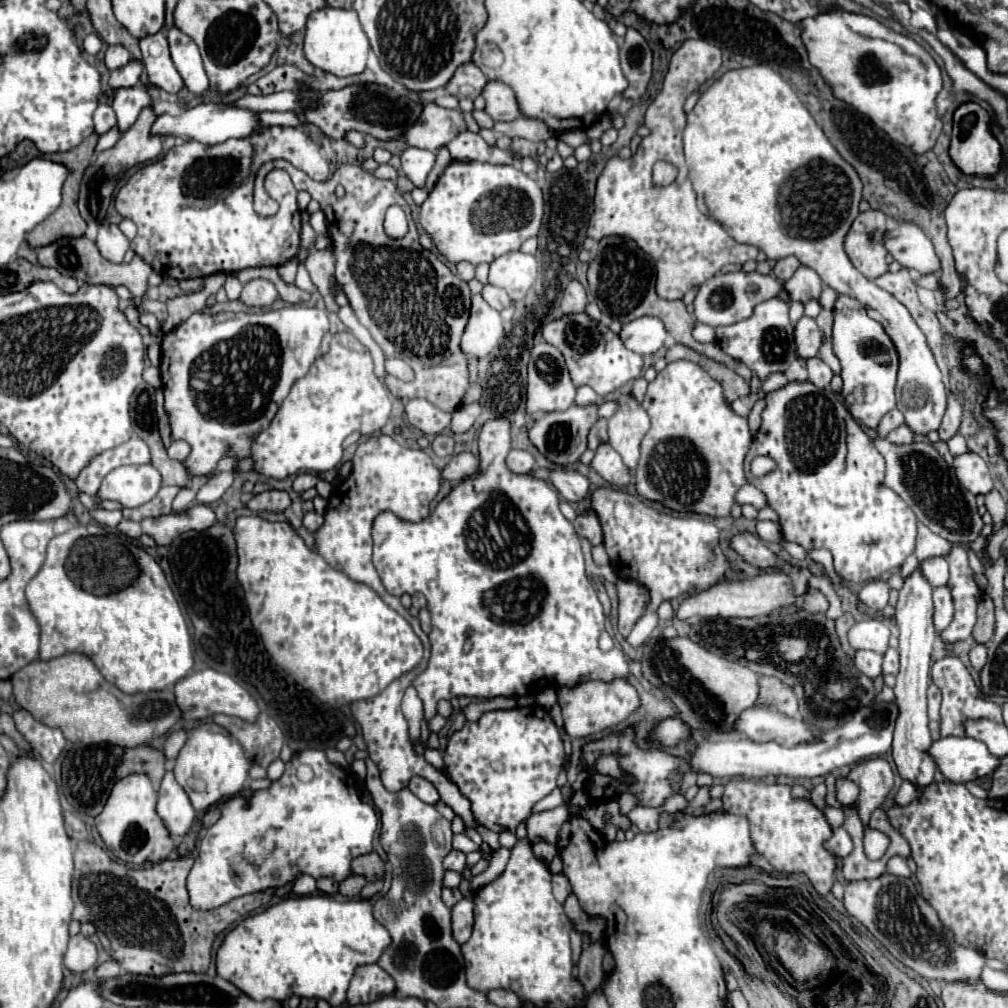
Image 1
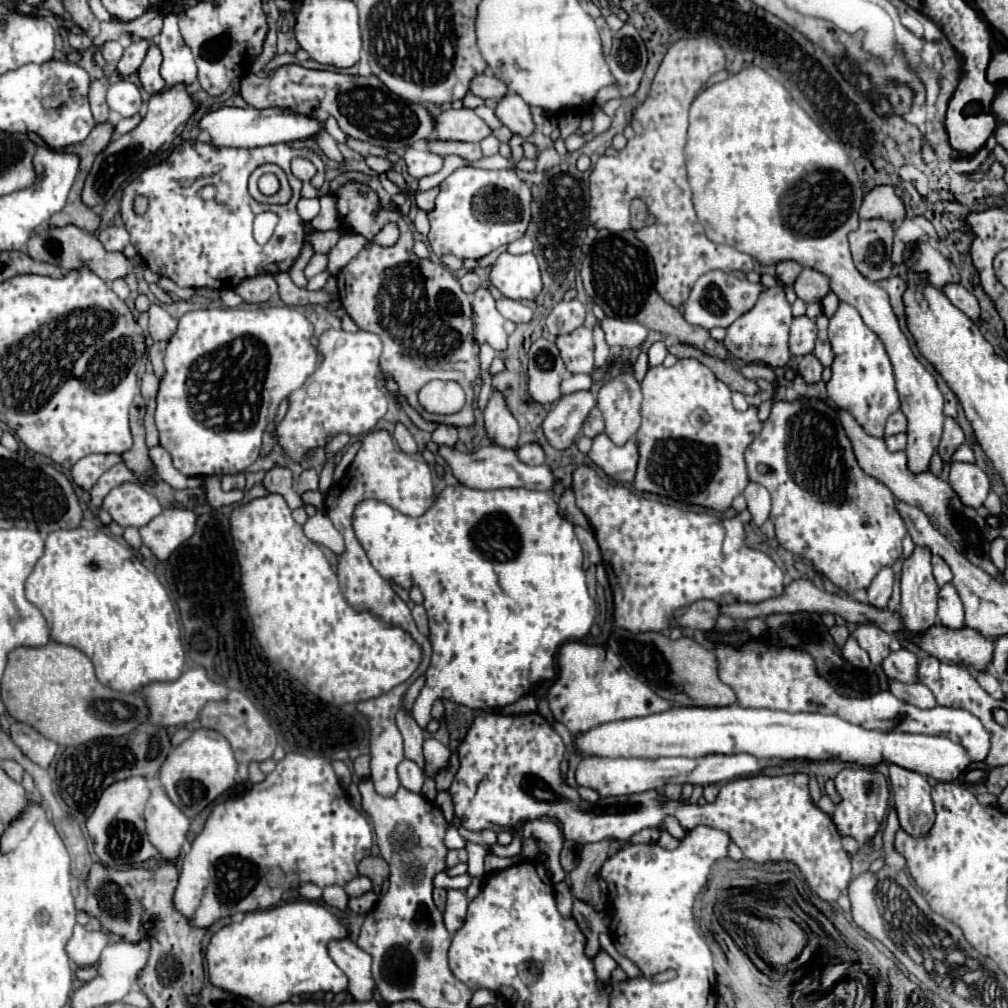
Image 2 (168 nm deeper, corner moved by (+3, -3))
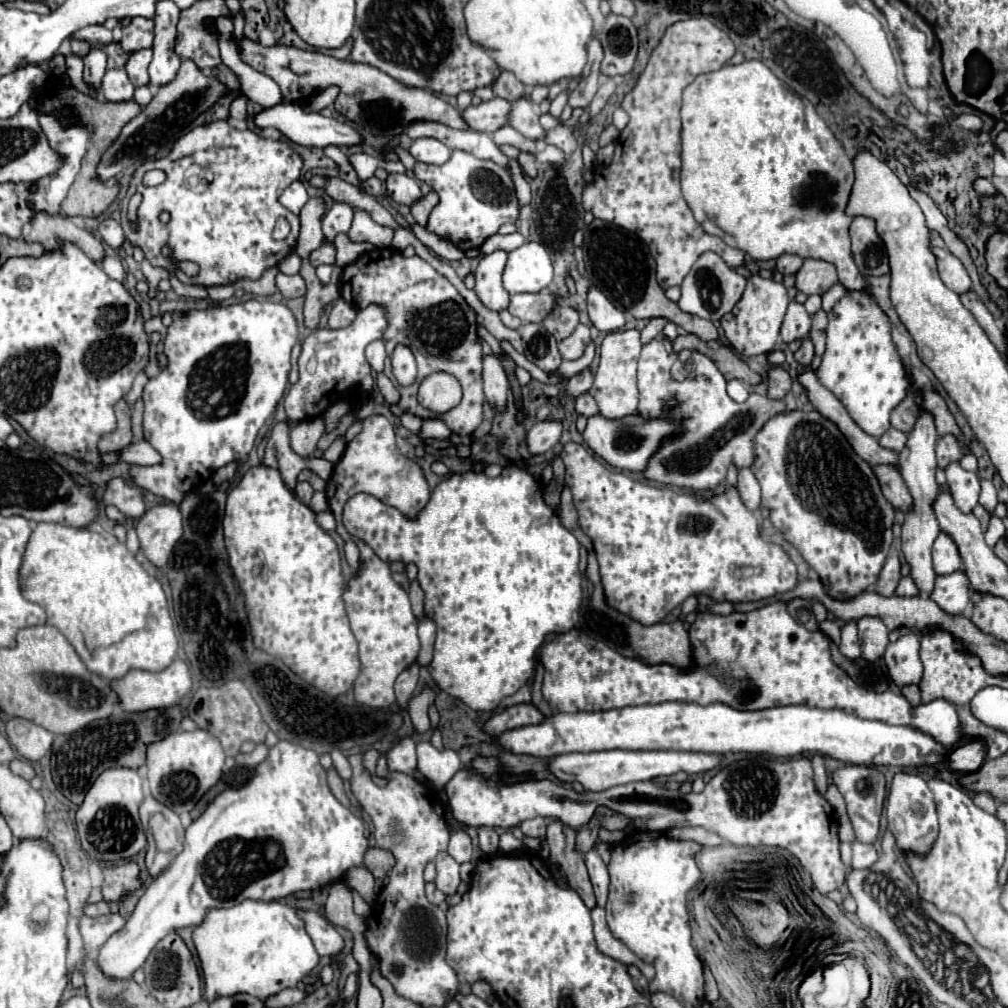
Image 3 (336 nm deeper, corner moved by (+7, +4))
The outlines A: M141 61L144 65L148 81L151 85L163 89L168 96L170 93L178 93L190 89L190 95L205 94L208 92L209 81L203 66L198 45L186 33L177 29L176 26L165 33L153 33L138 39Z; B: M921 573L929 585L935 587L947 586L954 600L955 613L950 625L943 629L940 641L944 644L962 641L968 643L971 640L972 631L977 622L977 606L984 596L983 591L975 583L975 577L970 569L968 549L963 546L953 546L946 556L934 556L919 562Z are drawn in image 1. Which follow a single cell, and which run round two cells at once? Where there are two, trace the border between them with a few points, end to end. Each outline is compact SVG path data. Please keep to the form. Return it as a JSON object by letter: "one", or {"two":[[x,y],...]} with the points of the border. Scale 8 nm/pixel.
{"A":{"two":[[167,34],[166,40],[170,58],[181,78],[184,89]]},"B":{"two":[[945,556],[948,566],[947,585]]}}

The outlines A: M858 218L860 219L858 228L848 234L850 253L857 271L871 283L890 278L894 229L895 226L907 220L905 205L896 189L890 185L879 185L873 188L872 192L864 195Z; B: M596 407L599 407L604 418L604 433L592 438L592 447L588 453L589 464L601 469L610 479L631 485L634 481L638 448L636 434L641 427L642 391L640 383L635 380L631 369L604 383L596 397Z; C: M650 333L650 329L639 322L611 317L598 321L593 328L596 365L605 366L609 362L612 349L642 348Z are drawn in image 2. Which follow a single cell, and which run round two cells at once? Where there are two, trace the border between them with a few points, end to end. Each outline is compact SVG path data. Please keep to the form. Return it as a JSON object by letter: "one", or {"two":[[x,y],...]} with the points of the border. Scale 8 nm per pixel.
{"A":{"two":[[860,219],[883,217],[894,226]]},"B":{"two":[[603,433],[617,445],[634,440]]},"C":{"two":[[600,321],[599,325],[604,331],[604,339],[612,348]]}}

